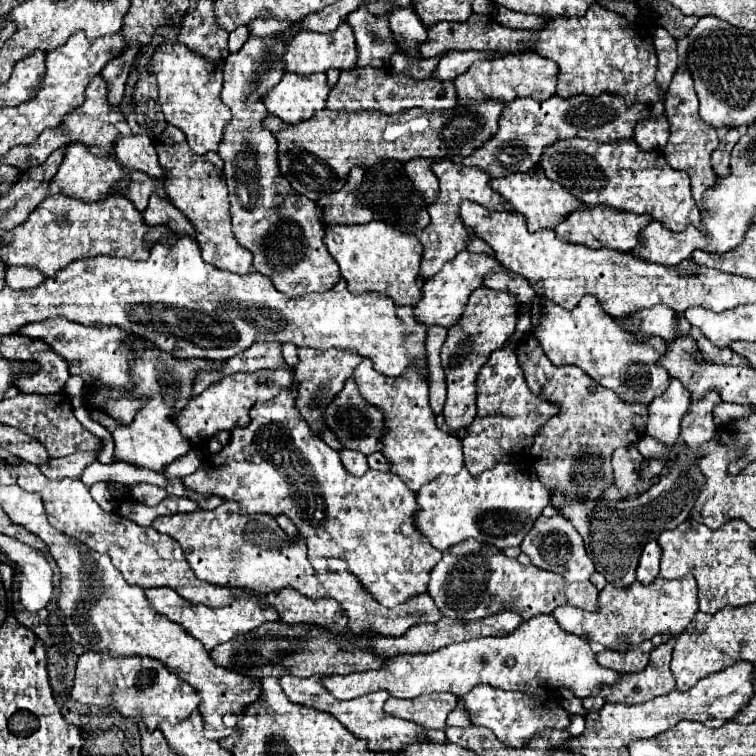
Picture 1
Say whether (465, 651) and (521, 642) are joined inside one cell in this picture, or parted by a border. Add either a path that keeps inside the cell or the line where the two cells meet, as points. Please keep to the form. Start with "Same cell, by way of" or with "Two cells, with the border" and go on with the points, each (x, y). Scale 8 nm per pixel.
Same cell, by way of (493, 643)

